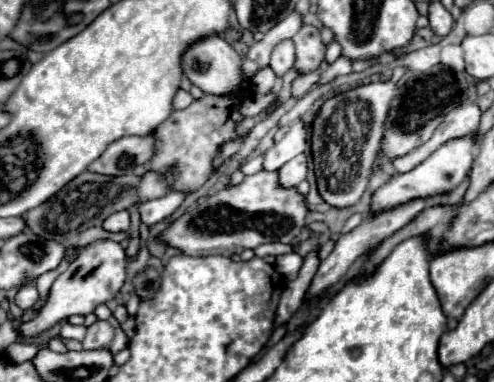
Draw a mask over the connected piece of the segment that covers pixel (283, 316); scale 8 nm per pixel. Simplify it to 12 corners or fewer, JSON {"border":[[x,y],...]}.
{"border":[[318,249],[304,257],[298,277],[282,293],[276,325],[302,305],[320,265]]}

